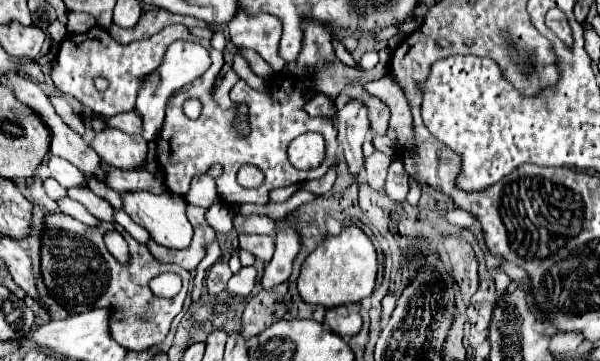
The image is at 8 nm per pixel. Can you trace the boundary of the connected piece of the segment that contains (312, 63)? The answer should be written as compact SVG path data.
M304 19L304 21L302 21L302 33L304 33L304 39L302 39L302 51L300 51L300 55L298 55L298 65L300 65L300 67L314 69L314 71L316 71L316 77L314 77L316 87L334 101L336 101L338 93L344 89L344 85L348 85L348 83L351 85L364 85L367 82L382 78L386 74L386 71L388 71L391 55L387 54L392 54L393 52L390 47L378 52L379 63L376 67L369 71L358 71L358 69L346 67L344 63L338 61L338 57L334 55L334 47L332 47L332 43L330 43L330 31L328 31L328 27L324 27L322 23L318 23L318 21L314 21L314 19Z

